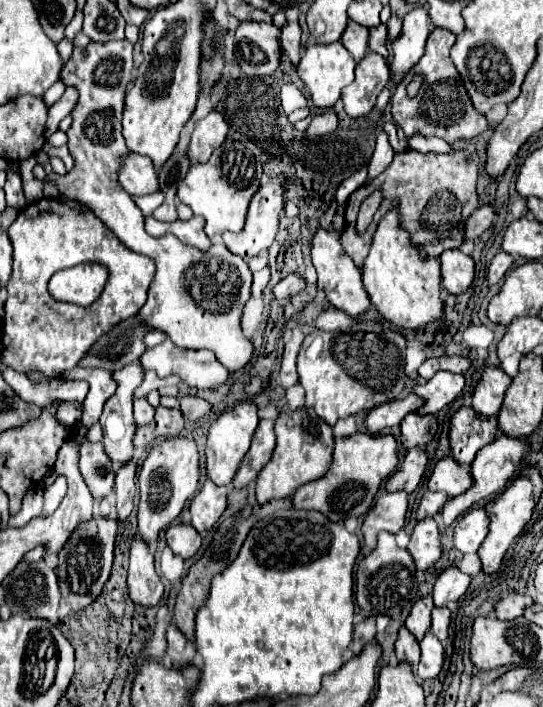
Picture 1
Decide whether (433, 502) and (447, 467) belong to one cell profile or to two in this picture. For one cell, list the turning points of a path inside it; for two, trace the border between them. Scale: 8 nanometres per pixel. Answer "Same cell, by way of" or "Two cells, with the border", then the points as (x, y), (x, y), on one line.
Two cells, with the border (428, 490), (446, 493), (450, 498)

